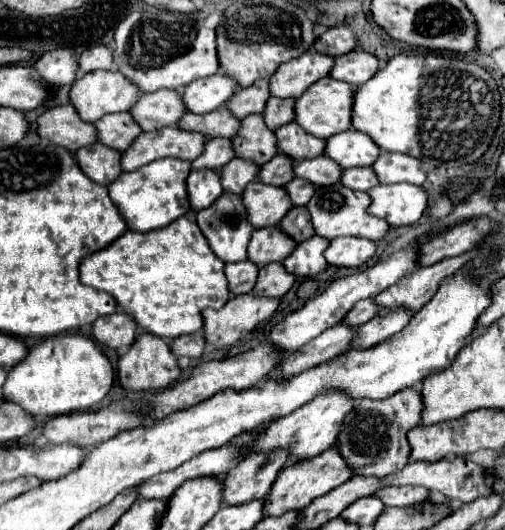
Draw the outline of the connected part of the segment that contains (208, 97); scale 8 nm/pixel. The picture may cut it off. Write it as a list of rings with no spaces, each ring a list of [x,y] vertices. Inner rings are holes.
[[[210,75],[198,81],[192,81],[184,89],[184,101],[188,111],[192,113],[210,113],[218,107],[222,107],[236,91],[238,91],[238,81],[232,79],[230,75]]]

